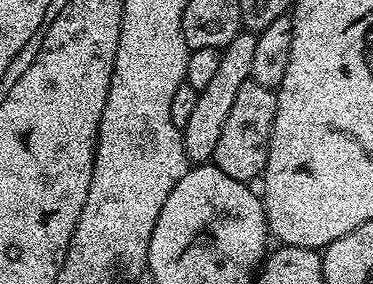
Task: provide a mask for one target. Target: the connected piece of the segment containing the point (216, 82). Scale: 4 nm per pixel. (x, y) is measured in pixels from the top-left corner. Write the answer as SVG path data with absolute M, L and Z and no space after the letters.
M241 31L230 43L224 46L220 62L212 82L206 88L199 90L200 98L194 106L194 112L190 114L190 119L186 122L186 127L182 131L184 134L184 150L192 165L202 165L211 162L214 155L214 147L218 147L218 138L222 135L222 127L230 115L230 106L238 96L238 90L242 83L250 79L250 67L254 60L254 43L256 34Z

